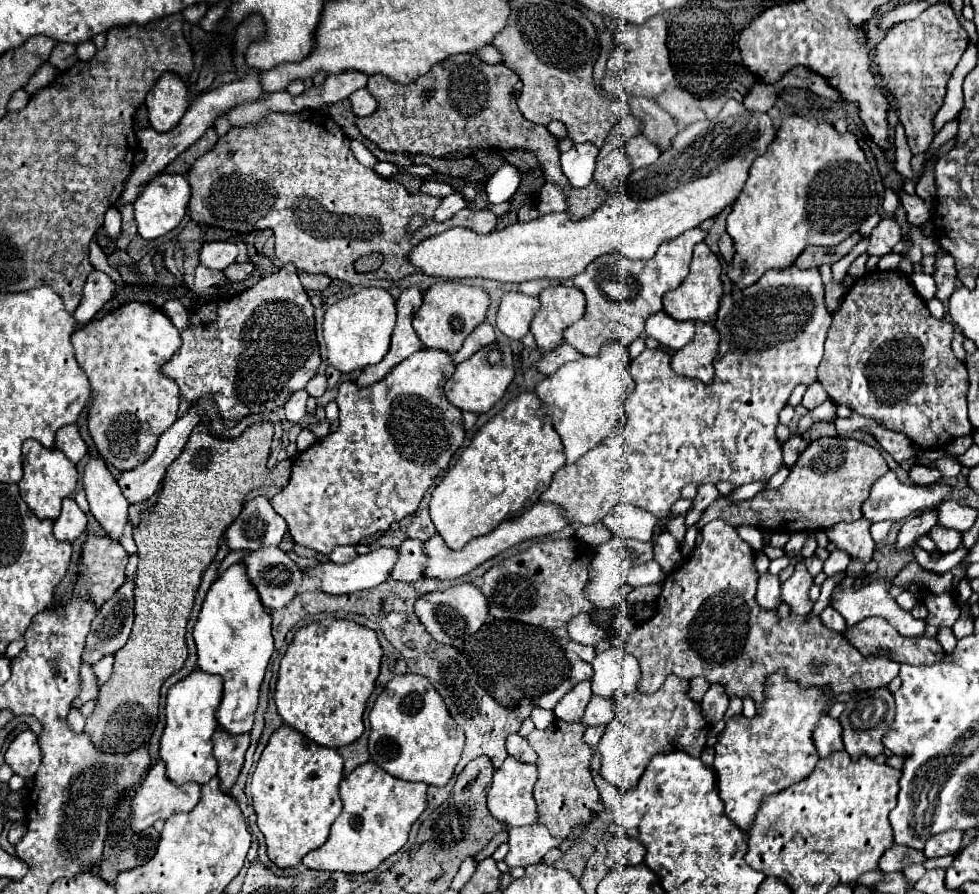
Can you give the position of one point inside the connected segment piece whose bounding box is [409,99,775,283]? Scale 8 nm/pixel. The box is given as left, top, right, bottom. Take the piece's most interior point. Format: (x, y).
(701, 173)

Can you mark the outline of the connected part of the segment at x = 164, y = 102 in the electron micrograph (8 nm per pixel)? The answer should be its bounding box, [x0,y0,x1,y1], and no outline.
[145,73,189,133]

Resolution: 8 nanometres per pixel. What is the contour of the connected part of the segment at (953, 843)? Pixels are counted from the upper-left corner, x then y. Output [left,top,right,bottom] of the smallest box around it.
[923,831,963,857]

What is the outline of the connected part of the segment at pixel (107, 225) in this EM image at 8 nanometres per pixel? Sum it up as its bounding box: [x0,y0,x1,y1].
[103,207,121,237]

